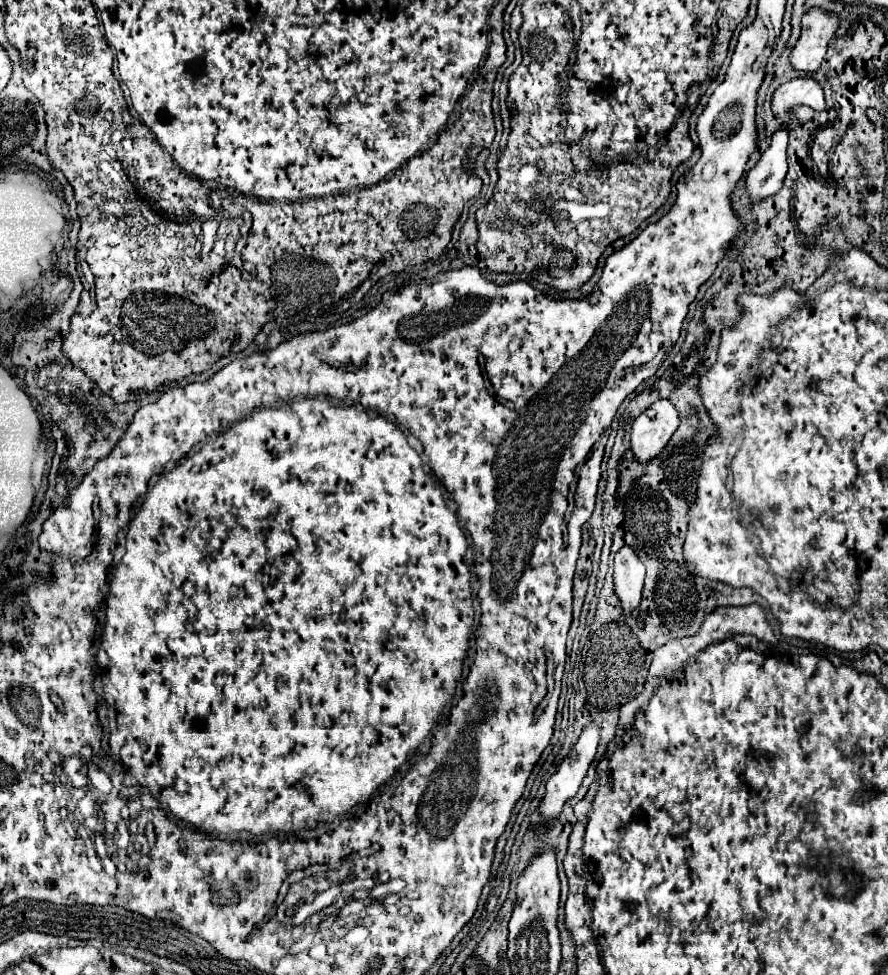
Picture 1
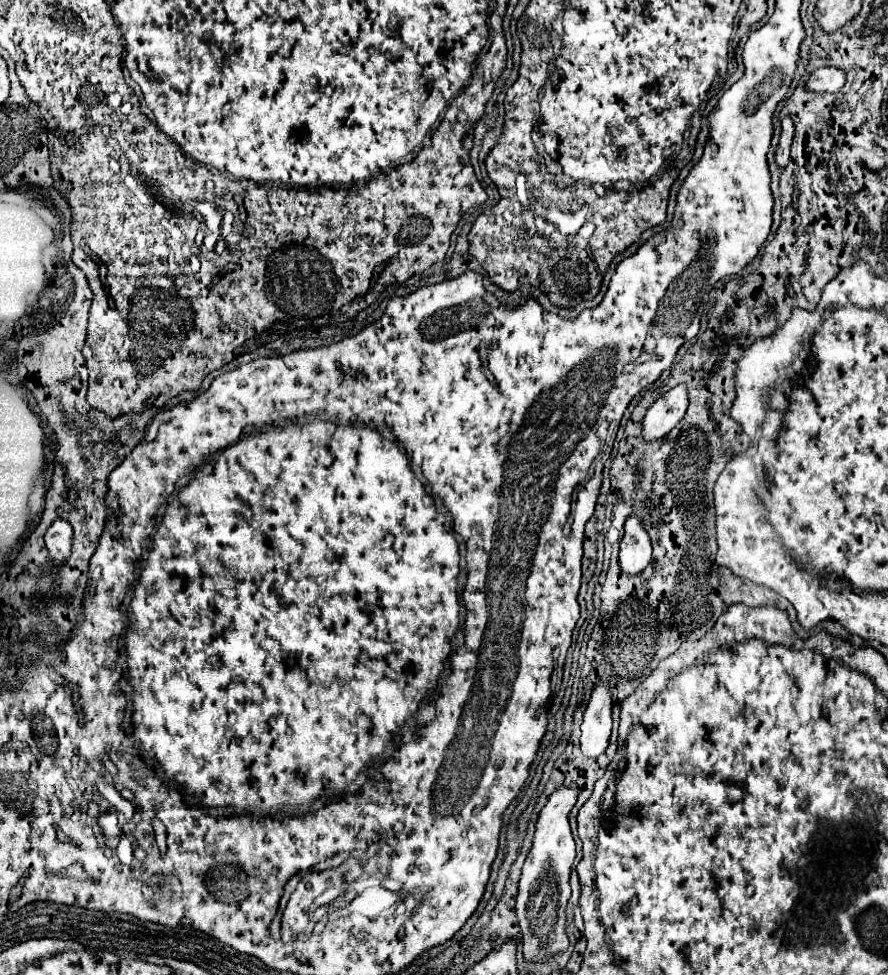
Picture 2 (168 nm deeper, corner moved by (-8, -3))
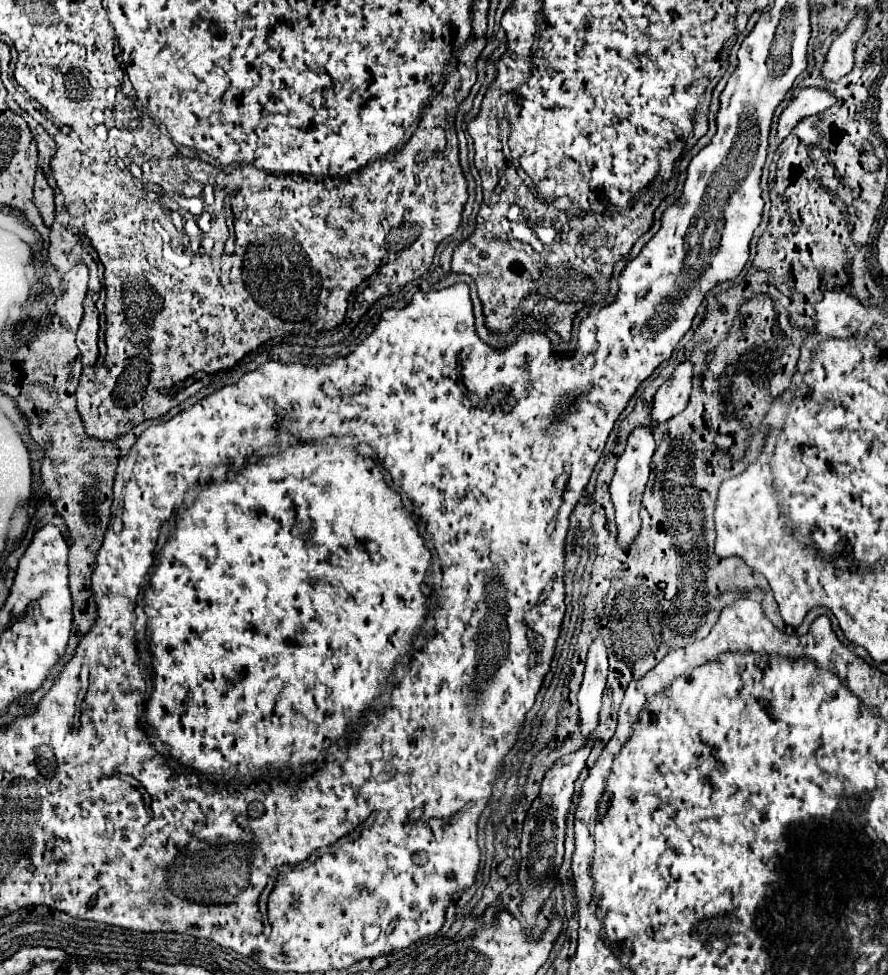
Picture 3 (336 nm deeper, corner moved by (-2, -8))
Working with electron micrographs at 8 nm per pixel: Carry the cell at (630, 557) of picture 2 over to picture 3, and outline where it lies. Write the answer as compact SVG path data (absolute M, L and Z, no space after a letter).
M651 428L633 430L633 434L627 440L625 452L619 456L617 470L609 486L611 500L617 510L617 544L621 546L621 550L627 550L633 544L633 540L639 536L639 528L641 528L639 508L641 508L641 496L647 484L647 478L649 478L649 464L651 464L653 452L655 452L655 440L651 436Z

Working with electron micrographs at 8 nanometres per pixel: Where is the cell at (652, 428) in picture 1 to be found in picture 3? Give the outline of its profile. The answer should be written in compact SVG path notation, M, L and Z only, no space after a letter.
M683 362L675 368L673 376L657 390L653 398L651 424L663 424L685 410L691 394L691 378L693 378L691 362Z

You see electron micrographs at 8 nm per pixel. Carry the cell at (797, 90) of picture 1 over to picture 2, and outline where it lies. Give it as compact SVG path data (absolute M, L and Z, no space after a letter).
M821 67L813 71L807 81L807 89L817 93L835 93L843 85L845 85L845 73L837 67Z

